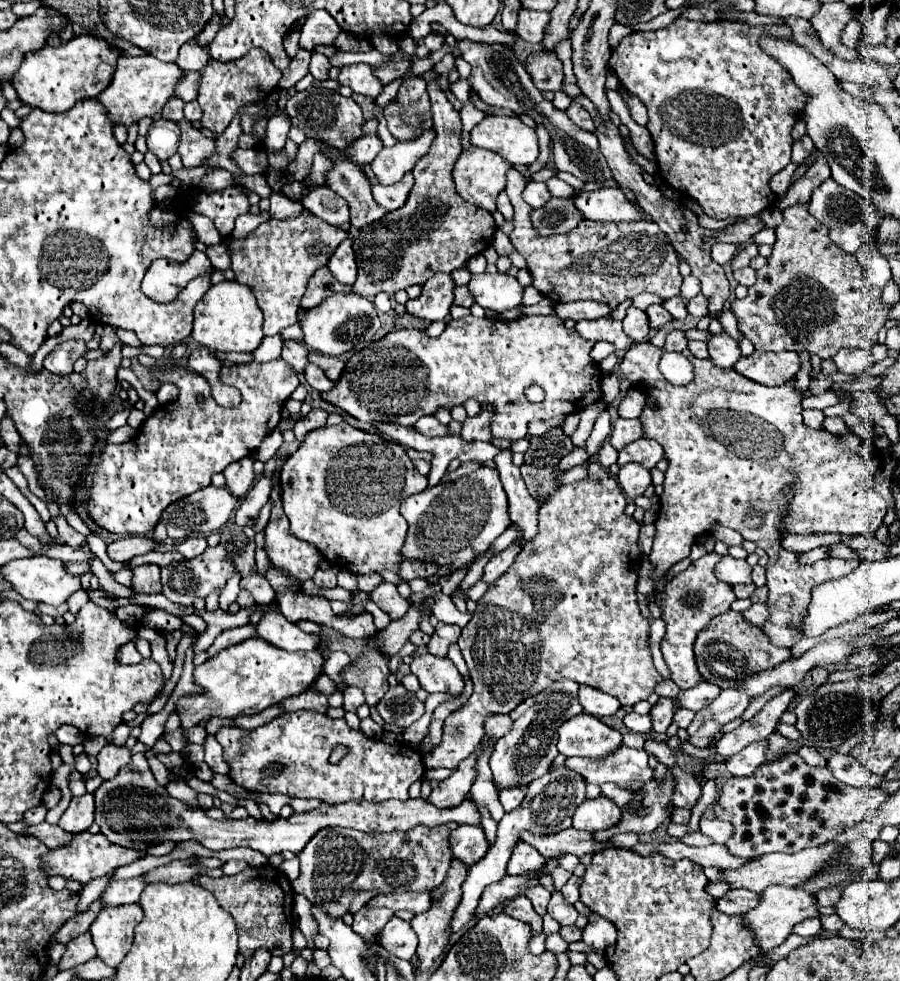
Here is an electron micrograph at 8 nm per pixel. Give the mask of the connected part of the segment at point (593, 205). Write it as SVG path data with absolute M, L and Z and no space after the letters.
M600 188L594 192L580 192L574 198L576 208L588 220L600 222L636 222L642 220L640 210L624 196L620 188Z

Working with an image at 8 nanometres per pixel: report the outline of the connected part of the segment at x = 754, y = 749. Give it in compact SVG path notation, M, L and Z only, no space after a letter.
M766 740L754 742L734 754L726 760L726 768L732 776L750 776L760 764L764 764L764 752L766 752Z

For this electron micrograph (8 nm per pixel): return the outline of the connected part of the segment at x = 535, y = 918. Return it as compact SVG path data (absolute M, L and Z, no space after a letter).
M516 896L514 900L508 900L500 906L502 912L506 912L508 916L512 918L518 918L518 920L524 920L524 922L530 922L534 934L540 934L542 932L542 916L538 916L530 904L530 900L526 896Z

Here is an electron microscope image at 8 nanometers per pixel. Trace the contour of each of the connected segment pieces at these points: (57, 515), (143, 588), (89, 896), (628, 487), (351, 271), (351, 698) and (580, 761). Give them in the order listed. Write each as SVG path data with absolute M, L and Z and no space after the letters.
M46 504L46 506L48 506L48 510L50 510L50 514L52 514L52 520L54 520L56 526L58 526L58 534L66 540L66 544L70 544L72 548L78 548L78 546L86 540L86 536L78 534L72 526L68 526L66 518L64 518L62 512L58 510L58 504Z
M144 564L132 568L132 590L140 594L160 594L160 568L156 564Z
M115 870L111 871L106 876L94 879L83 886L83 890L81 890L81 899L77 906L78 913L86 911L95 900L100 898L105 887L109 883L109 879L114 875L114 873Z
M628 462L626 466L620 466L618 484L624 490L624 494L630 500L634 500L636 496L642 496L644 490L652 484L650 468L642 466L642 464L636 464L636 462Z
M347 238L334 250L334 254L328 262L328 268L338 282L342 282L342 284L356 282L356 258L351 239Z
M350 686L350 688L346 688L344 690L344 710L348 712L356 712L356 708L358 706L362 706L364 704L364 692L360 690L360 688L354 688L354 686Z
M618 746L610 758L566 758L564 768L582 774L588 784L614 782L618 786L628 786L636 780L648 782L654 772L648 768L648 754L644 750L634 750L628 746Z

